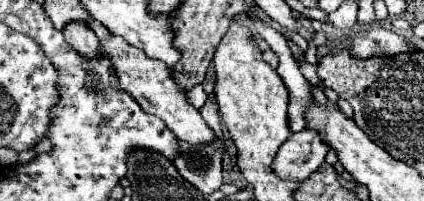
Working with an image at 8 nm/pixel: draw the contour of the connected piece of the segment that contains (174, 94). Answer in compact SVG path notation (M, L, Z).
M117 37L101 41L101 53L111 57L113 67L119 75L119 87L129 95L133 95L133 99L137 99L137 103L143 107L145 113L163 119L163 123L181 141L187 141L189 145L209 145L217 141L217 133L203 121L201 111L189 103L187 91L175 81L173 71L165 67L165 63L157 63L157 59L149 59L143 51L137 51L137 47L129 47L129 43Z

